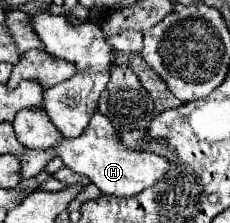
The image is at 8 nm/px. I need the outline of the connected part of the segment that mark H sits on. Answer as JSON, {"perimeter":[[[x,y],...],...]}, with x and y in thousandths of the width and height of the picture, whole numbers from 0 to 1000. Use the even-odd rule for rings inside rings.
{"perimeter":[[[430,502],[396,529],[378,583],[335,619],[274,619],[248,646],[248,691],[317,771],[378,789],[448,870],[491,879],[587,879],[613,852],[700,816],[735,771],[726,709],[657,682],[552,664],[526,637],[526,601],[483,565],[483,547]]]}

